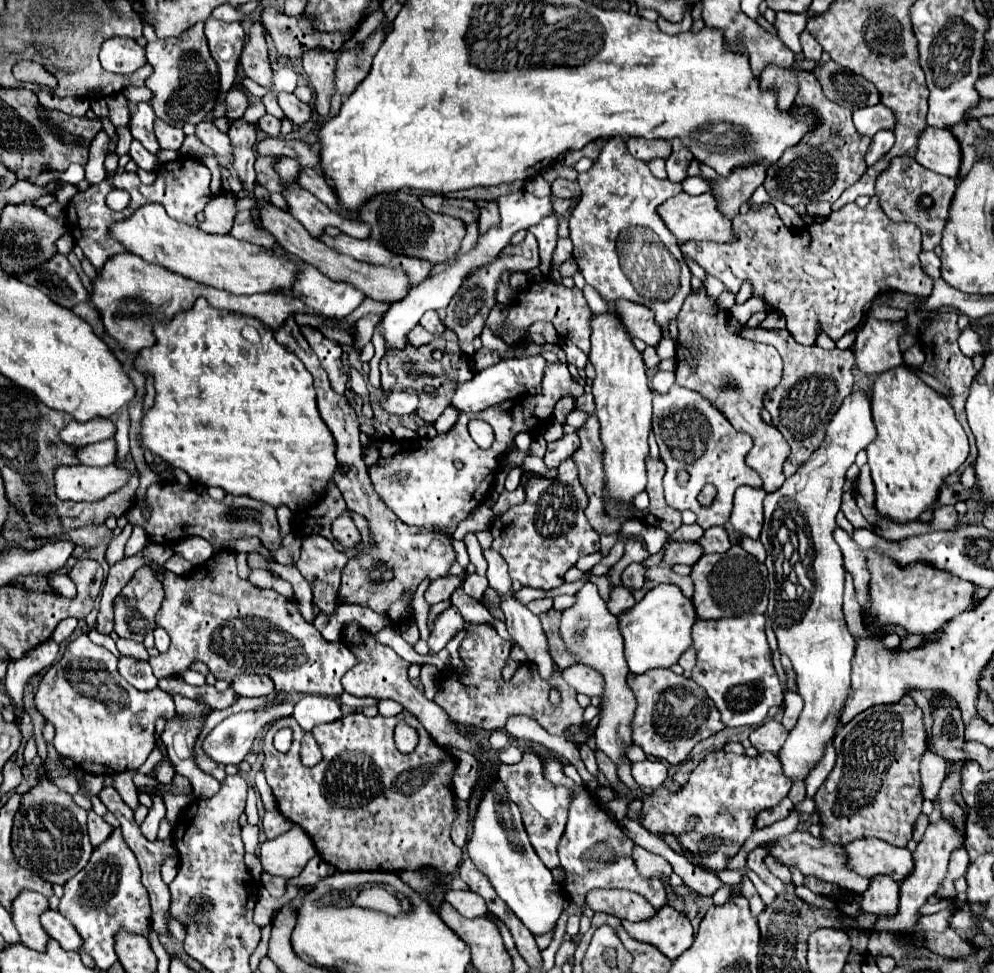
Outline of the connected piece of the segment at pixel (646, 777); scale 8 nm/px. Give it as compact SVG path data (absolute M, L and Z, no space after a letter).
M643 760L643 762L635 762L631 766L631 774L635 778L635 782L651 792L655 788L659 788L665 780L667 780L667 768L663 762L653 762L653 760Z

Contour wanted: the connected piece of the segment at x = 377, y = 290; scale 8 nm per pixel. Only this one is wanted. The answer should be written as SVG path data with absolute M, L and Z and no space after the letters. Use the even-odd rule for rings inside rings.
M271 202L269 204L263 204L261 206L261 220L263 220L263 226L277 238L277 242L287 250L291 252L293 256L299 256L303 262L315 266L319 272L323 272L325 276L329 276L331 280L343 280L347 284L353 284L355 288L367 292L369 298L373 300L379 300L379 302L397 302L397 300L403 300L409 290L411 290L411 284L409 284L409 278L407 278L407 272L403 268L389 268L389 266L375 266L375 264L367 264L367 262L359 262L351 256L345 256L345 254L339 254L335 250L331 250L329 246L325 246L323 242L319 242L317 238L313 238L299 220L295 220L289 212L283 212L279 208L275 208Z

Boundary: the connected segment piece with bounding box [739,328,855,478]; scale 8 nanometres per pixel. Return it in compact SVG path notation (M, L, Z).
M743 328L739 334L743 334L747 340L753 342L763 342L763 344L771 344L779 350L781 358L783 358L783 378L781 382L769 390L763 398L763 408L771 412L773 422L777 424L779 432L783 434L783 438L787 440L787 444L791 446L791 454L785 460L785 476L793 476L795 470L821 446L823 438L825 438L825 428L831 422L831 416L839 410L839 406L843 404L843 400L851 394L853 390L853 352L851 350L823 350L819 346L801 346L795 344L795 340L791 340L791 334L787 330L761 330L761 328Z

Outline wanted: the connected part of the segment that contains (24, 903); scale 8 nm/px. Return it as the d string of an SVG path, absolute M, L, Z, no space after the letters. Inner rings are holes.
M21 892L13 904L13 922L21 934L21 942L27 948L45 952L49 934L43 930L39 916L51 910L49 900L37 892Z

